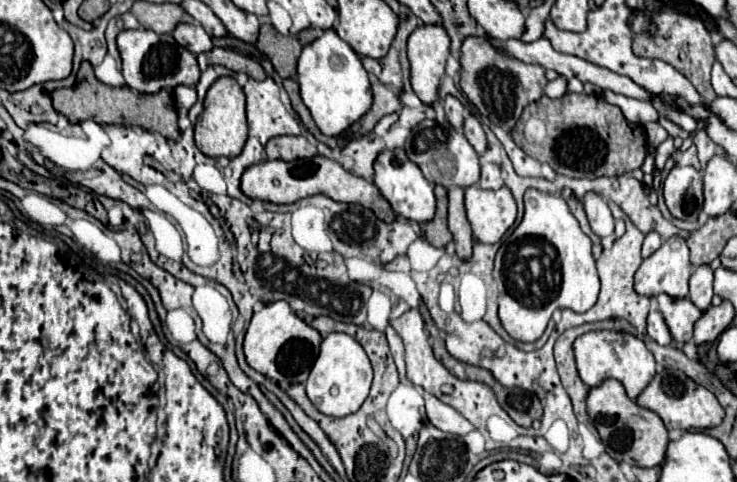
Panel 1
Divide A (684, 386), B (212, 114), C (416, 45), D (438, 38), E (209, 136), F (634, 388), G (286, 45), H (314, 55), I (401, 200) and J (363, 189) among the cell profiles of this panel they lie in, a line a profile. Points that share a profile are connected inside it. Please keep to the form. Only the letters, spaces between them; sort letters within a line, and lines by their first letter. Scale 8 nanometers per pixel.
A
B E
C D
F
G
H
I
J

